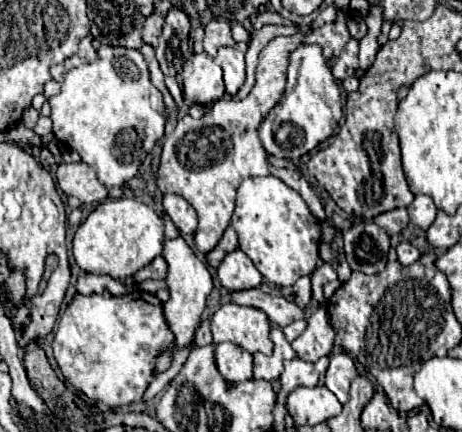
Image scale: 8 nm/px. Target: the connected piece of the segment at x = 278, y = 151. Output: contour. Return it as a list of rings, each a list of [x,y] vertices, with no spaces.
[[[301,44],[289,56],[287,88],[281,96],[281,102],[277,102],[277,106],[267,114],[261,124],[259,136],[265,150],[277,158],[301,158],[333,134],[339,118],[341,92],[327,60],[321,54],[321,48],[317,44]]]

